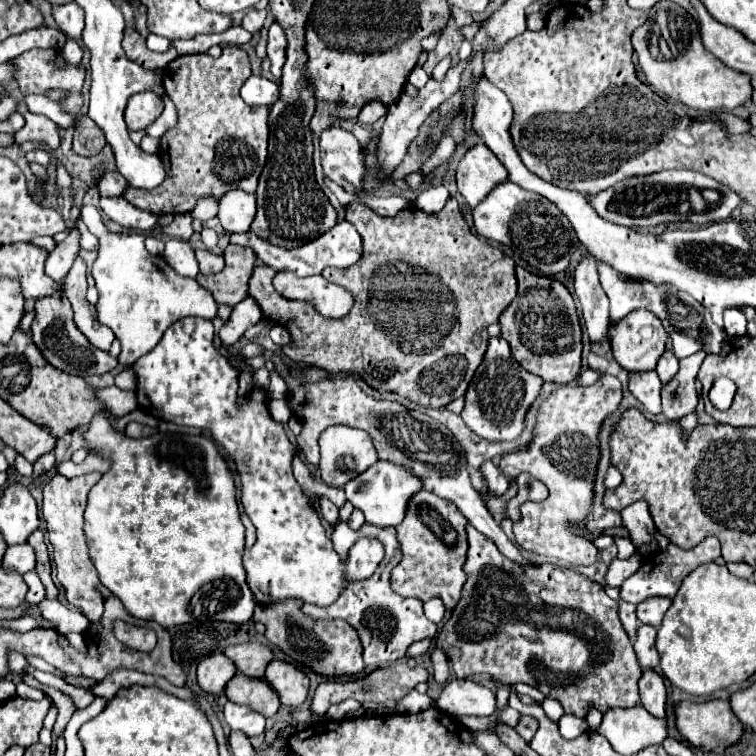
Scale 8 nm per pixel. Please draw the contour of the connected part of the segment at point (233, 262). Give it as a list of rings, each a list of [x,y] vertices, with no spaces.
[[[228,245],[224,251],[224,259],[226,265],[220,273],[198,273],[196,281],[212,293],[216,303],[234,307],[248,297],[248,279],[252,277],[256,265],[256,253],[250,247]]]

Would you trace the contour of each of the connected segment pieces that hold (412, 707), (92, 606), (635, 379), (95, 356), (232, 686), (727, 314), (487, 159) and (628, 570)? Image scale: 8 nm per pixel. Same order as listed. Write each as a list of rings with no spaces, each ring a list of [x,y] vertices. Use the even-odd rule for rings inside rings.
[[[415,689],[403,697],[396,707],[394,713],[418,713],[429,708],[433,700],[427,694],[418,693]]]
[[[88,473],[82,477],[66,479],[54,475],[48,485],[44,485],[44,519],[48,523],[50,543],[54,547],[54,563],[58,569],[58,581],[66,589],[66,599],[70,605],[78,607],[90,621],[98,621],[104,611],[104,597],[98,591],[100,579],[90,563],[86,537],[82,531],[82,513],[86,509],[86,495],[92,485],[100,479],[100,473]]]
[[[656,371],[648,373],[630,373],[630,393],[644,405],[646,411],[658,415],[662,411],[660,405],[660,389],[662,383],[656,375]]]
[[[58,291],[52,297],[44,297],[36,301],[34,311],[36,311],[36,317],[32,321],[32,341],[36,343],[36,347],[52,367],[64,373],[88,379],[92,375],[104,375],[118,365],[114,357],[110,357],[106,351],[92,347],[92,343],[78,331],[78,327],[72,321],[72,307],[64,291]]]
[[[240,673],[226,685],[226,697],[238,705],[248,705],[264,717],[274,717],[280,707],[276,691],[264,679],[248,679]]]
[[[726,307],[724,309],[724,329],[730,337],[746,335],[746,317],[740,307]]]
[[[478,143],[464,153],[456,169],[458,191],[466,203],[474,209],[496,185],[508,179],[506,167],[496,159],[496,155],[484,145]]]
[[[632,555],[630,559],[622,561],[622,559],[614,559],[610,565],[608,565],[608,573],[606,573],[606,585],[612,585],[612,587],[618,587],[624,583],[624,579],[628,579],[632,573],[636,573],[636,569],[640,567],[640,559],[642,555]]]

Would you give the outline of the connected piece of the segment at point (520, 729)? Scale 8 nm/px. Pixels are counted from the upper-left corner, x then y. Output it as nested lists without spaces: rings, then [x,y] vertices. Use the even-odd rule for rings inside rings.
[[[522,715],[515,727],[517,733],[527,742],[530,742],[538,729],[538,722],[529,715]]]

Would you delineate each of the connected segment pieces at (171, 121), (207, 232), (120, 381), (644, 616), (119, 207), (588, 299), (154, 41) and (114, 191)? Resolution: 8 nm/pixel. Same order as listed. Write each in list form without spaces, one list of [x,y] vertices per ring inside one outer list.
[[[164,95],[162,97],[162,101],[164,101],[164,111],[162,111],[162,115],[146,129],[146,133],[150,135],[150,137],[162,137],[168,129],[172,129],[172,127],[176,127],[176,119],[178,119],[178,115],[176,115],[176,107],[174,107],[174,103],[172,103],[172,99],[168,99],[168,95]]]
[[[203,227],[201,231],[201,241],[209,251],[213,250],[217,246],[218,235],[216,232],[207,227]]]
[[[130,367],[116,375],[116,387],[120,387],[120,389],[136,389],[136,375],[134,375],[134,371]]]
[[[656,597],[656,599],[646,599],[644,603],[638,605],[638,619],[646,625],[654,625],[658,627],[662,623],[664,613],[668,611],[672,599],[664,599],[664,597]]]
[[[110,197],[110,199],[100,199],[100,209],[116,223],[120,223],[126,229],[140,229],[140,231],[148,231],[156,225],[158,217],[136,209],[134,205],[130,205],[124,197]]]
[[[584,257],[574,273],[574,289],[582,303],[584,325],[592,345],[600,345],[608,337],[608,297],[598,281],[596,259]]]
[[[151,33],[146,38],[146,45],[152,51],[164,52],[168,49],[170,41]]]
[[[106,171],[98,181],[98,191],[102,197],[122,195],[126,187],[128,187],[128,181],[118,171]]]

